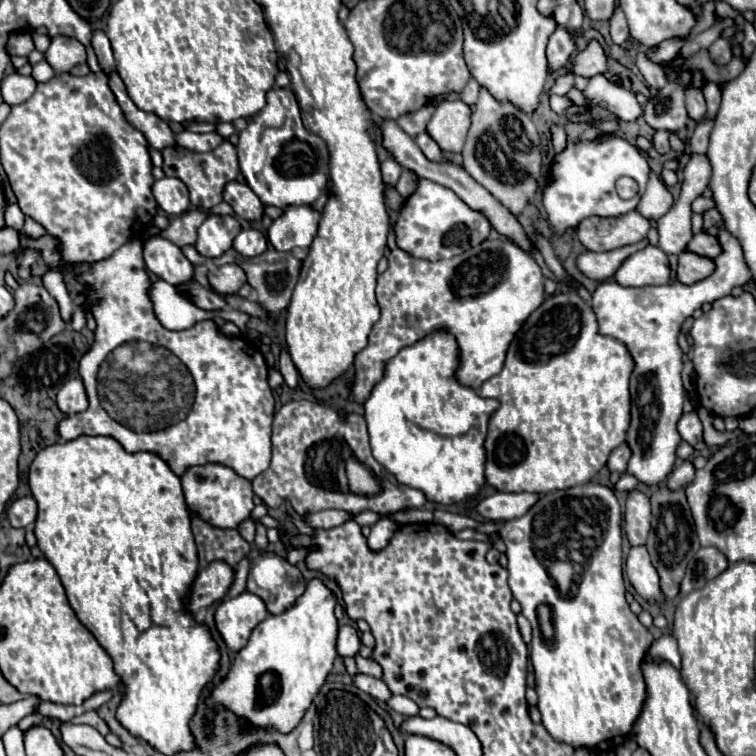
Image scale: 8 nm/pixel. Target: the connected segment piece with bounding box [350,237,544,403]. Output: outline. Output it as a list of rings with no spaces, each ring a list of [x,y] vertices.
[[[506,237],[494,239],[494,241],[488,239],[462,255],[456,255],[448,261],[436,261],[436,263],[416,259],[402,249],[394,249],[388,257],[388,269],[382,275],[378,275],[376,297],[378,297],[382,315],[374,323],[374,327],[368,335],[368,345],[354,357],[354,379],[352,379],[350,391],[352,391],[352,397],[356,403],[364,403],[370,397],[374,385],[384,375],[386,363],[394,355],[398,355],[398,351],[402,347],[414,345],[416,341],[424,339],[428,333],[442,331],[442,329],[446,329],[450,335],[454,335],[458,349],[460,349],[460,365],[454,373],[456,381],[474,391],[480,389],[480,385],[486,379],[500,373],[510,341],[514,339],[514,335],[518,333],[522,323],[528,319],[528,315],[542,305],[544,275],[542,275],[540,265],[536,263],[536,259]]]

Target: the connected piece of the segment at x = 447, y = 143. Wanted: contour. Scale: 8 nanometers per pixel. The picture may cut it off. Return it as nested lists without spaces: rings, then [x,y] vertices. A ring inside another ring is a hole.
[[[444,101],[436,107],[426,131],[442,151],[460,153],[470,129],[470,115],[472,111],[464,101]]]

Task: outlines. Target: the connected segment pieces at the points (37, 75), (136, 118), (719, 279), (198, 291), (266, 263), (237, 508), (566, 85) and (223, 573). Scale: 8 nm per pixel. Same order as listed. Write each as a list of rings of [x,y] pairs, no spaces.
[[[40,61],[40,63],[36,63],[34,65],[34,71],[32,71],[32,77],[36,79],[36,81],[40,81],[40,83],[44,83],[44,81],[50,81],[52,77],[54,77],[54,69],[48,65],[48,61]]]
[[[110,73],[108,77],[110,77],[110,89],[114,91],[116,101],[118,101],[118,105],[122,107],[126,119],[128,119],[138,131],[142,131],[142,133],[146,135],[150,147],[162,151],[162,149],[166,149],[168,145],[174,145],[174,133],[170,131],[168,123],[162,121],[160,117],[156,117],[156,113],[146,113],[146,111],[138,109],[138,107],[132,103],[132,99],[128,97],[126,87],[124,87],[122,79],[118,77],[118,73]]]
[[[720,229],[718,239],[722,245],[722,253],[714,259],[716,271],[694,285],[670,283],[662,287],[628,289],[618,285],[616,281],[604,281],[592,293],[592,309],[598,317],[600,333],[624,343],[636,361],[630,379],[632,423],[626,437],[632,457],[628,461],[626,473],[634,475],[646,485],[658,485],[668,477],[676,463],[678,443],[682,441],[676,429],[676,423],[682,417],[684,403],[684,387],[680,379],[682,349],[678,347],[680,325],[704,303],[714,303],[730,295],[736,285],[742,287],[752,279],[738,239],[734,239],[726,229]]]
[[[198,283],[180,285],[178,291],[184,291],[184,293],[194,295],[196,307],[200,307],[200,309],[204,309],[204,311],[218,311],[218,309],[226,309],[226,307],[228,307],[228,303],[224,301],[224,297],[220,297],[220,295],[214,293],[214,291],[208,291],[208,289],[204,289],[204,287],[200,287]]]
[[[228,249],[224,255],[212,259],[214,265],[224,265],[224,263],[236,263],[244,269],[244,273],[248,275],[248,283],[252,285],[252,289],[256,289],[258,293],[258,301],[270,311],[272,317],[278,315],[278,311],[286,309],[292,297],[292,289],[298,281],[298,273],[300,273],[300,261],[296,257],[292,257],[292,253],[278,253],[278,251],[266,251],[262,253],[258,259],[256,257],[240,257],[240,253],[236,253],[234,249]]]
[[[202,465],[202,467],[190,467],[182,475],[182,489],[184,489],[184,499],[188,507],[198,513],[200,519],[214,527],[222,529],[236,529],[244,519],[250,517],[254,509],[254,493],[252,493],[252,483],[244,477],[240,477],[236,471],[228,469],[226,465]]]
[[[564,73],[564,75],[560,75],[560,77],[554,81],[554,85],[548,89],[548,95],[552,95],[552,93],[564,95],[572,85],[574,85],[574,73]]]
[[[212,561],[212,565],[198,571],[198,577],[192,585],[192,593],[188,597],[188,609],[196,613],[202,607],[222,601],[232,581],[234,581],[234,567],[224,565],[224,561]]]

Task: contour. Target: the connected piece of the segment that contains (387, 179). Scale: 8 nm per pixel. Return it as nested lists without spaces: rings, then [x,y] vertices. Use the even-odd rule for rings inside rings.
[[[388,157],[388,159],[382,163],[382,177],[384,177],[384,183],[396,185],[400,173],[402,173],[402,167],[396,163],[394,157]]]

